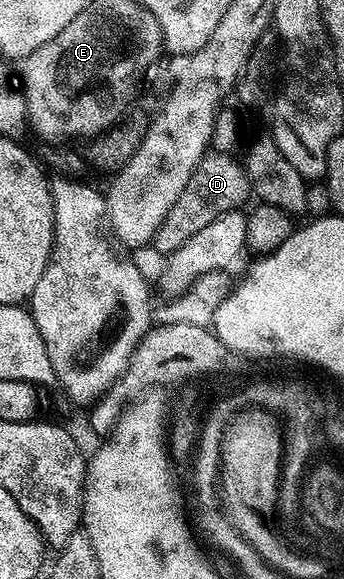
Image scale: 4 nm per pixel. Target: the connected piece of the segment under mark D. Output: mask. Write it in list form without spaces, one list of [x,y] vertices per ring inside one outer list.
[[[208,151],[197,163],[185,191],[181,191],[181,199],[173,203],[169,215],[161,223],[159,230],[155,232],[153,249],[162,255],[170,255],[189,239],[197,235],[204,227],[209,227],[218,217],[226,213],[236,212],[247,201],[251,193],[251,184],[247,181],[247,170],[242,164],[235,162],[236,158],[230,153],[218,153]]]

